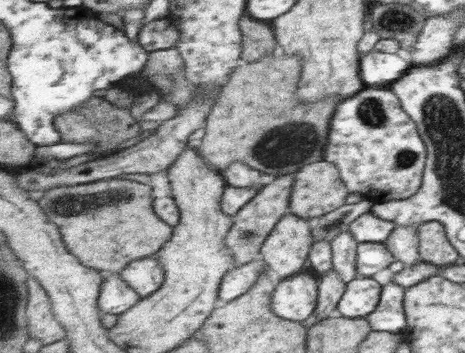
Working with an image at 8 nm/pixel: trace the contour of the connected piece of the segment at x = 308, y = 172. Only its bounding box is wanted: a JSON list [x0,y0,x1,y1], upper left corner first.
[290,160,349,219]

